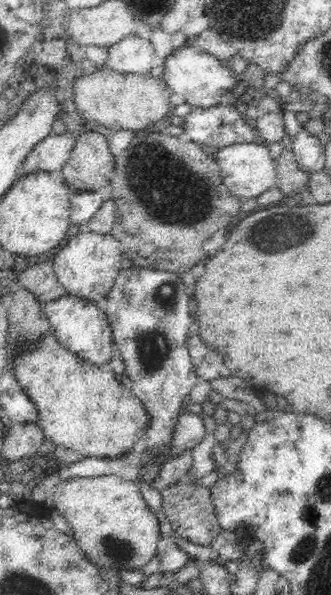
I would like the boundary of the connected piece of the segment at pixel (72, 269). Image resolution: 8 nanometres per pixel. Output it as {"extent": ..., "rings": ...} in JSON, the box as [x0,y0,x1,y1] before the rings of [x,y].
{"extent":[54,230,121,304],"rings":[[[80,230],[69,239],[63,248],[55,253],[54,271],[65,292],[99,304],[114,285],[114,280],[121,270],[121,245],[111,233],[93,233]]]}

